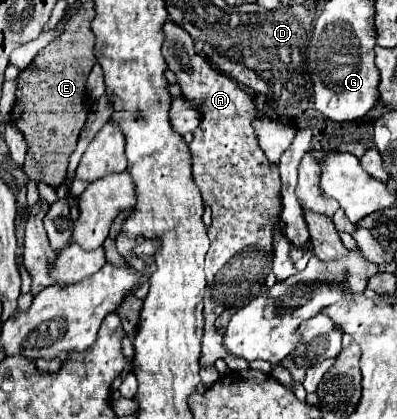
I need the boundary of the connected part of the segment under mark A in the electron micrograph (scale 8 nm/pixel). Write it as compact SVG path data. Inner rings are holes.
M165 20L161 28L165 34L163 56L167 68L175 72L181 96L201 112L201 122L193 130L193 140L189 144L191 168L193 182L199 186L203 202L213 210L213 222L207 228L211 248L205 260L205 328L199 364L207 368L223 358L231 370L247 370L249 364L245 364L245 360L237 360L235 356L229 356L229 352L219 350L221 336L215 330L215 320L223 310L241 308L241 304L247 304L263 292L263 282L271 272L273 234L275 230L285 230L285 222L281 220L283 202L279 166L271 164L259 146L253 128L257 110L251 96L229 80L229 76L213 70L195 52L193 38L179 24Z

